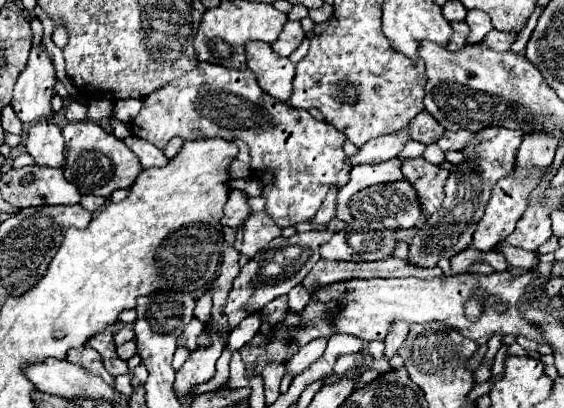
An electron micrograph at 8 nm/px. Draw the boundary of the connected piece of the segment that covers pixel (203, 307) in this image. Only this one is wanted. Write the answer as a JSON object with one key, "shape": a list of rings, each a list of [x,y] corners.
{"shape":[[[205,291],[197,299],[197,307],[195,307],[193,313],[195,313],[193,317],[197,317],[201,323],[207,323],[209,321],[209,317],[211,317],[211,291]]]}

